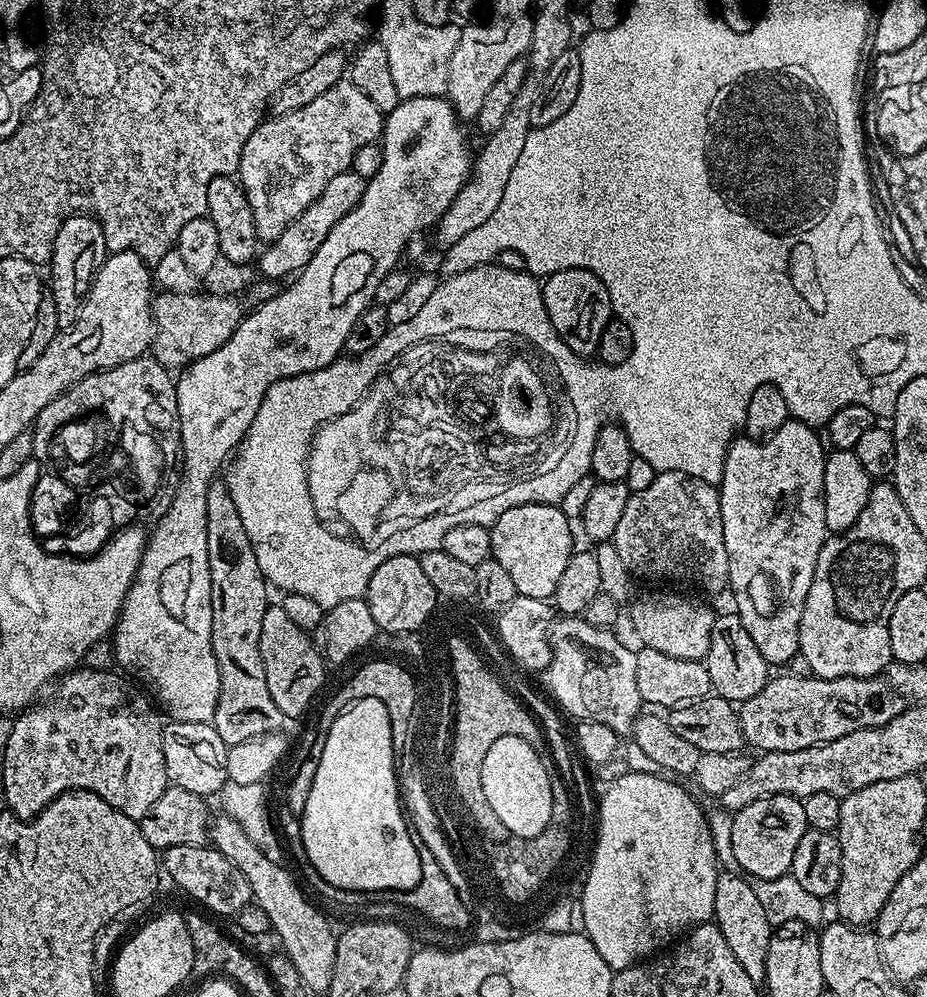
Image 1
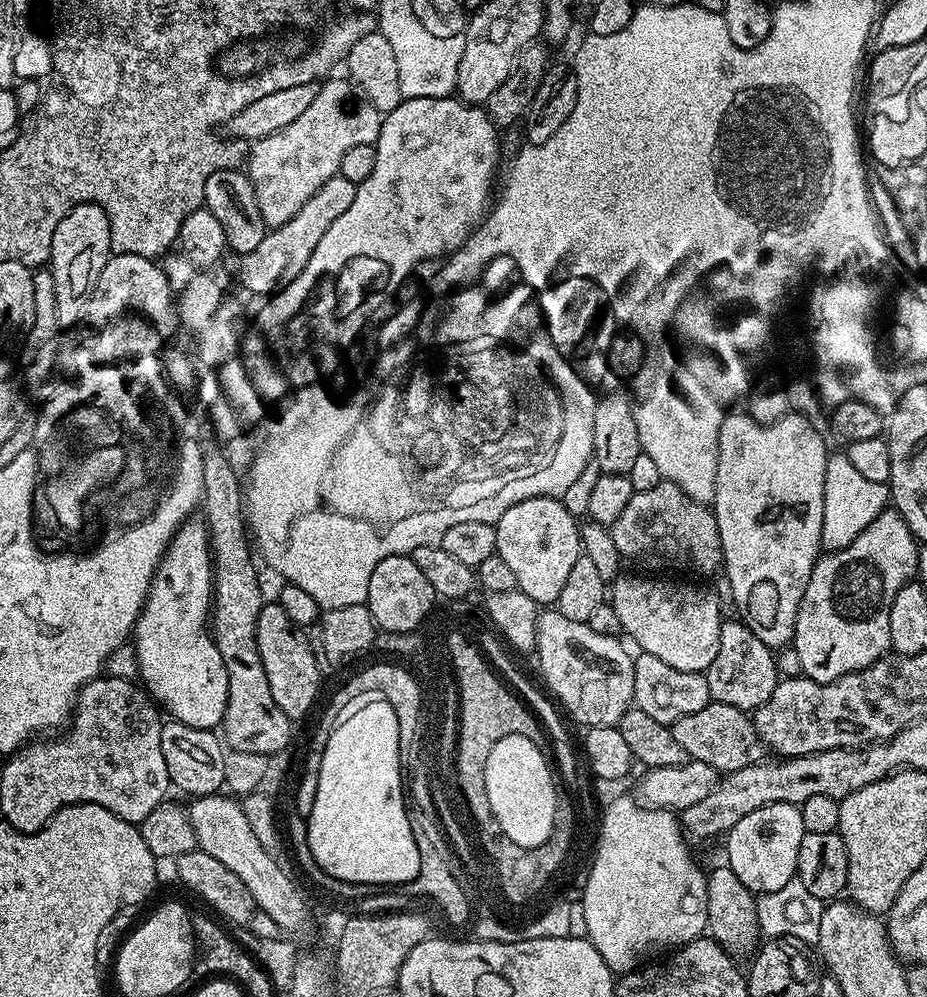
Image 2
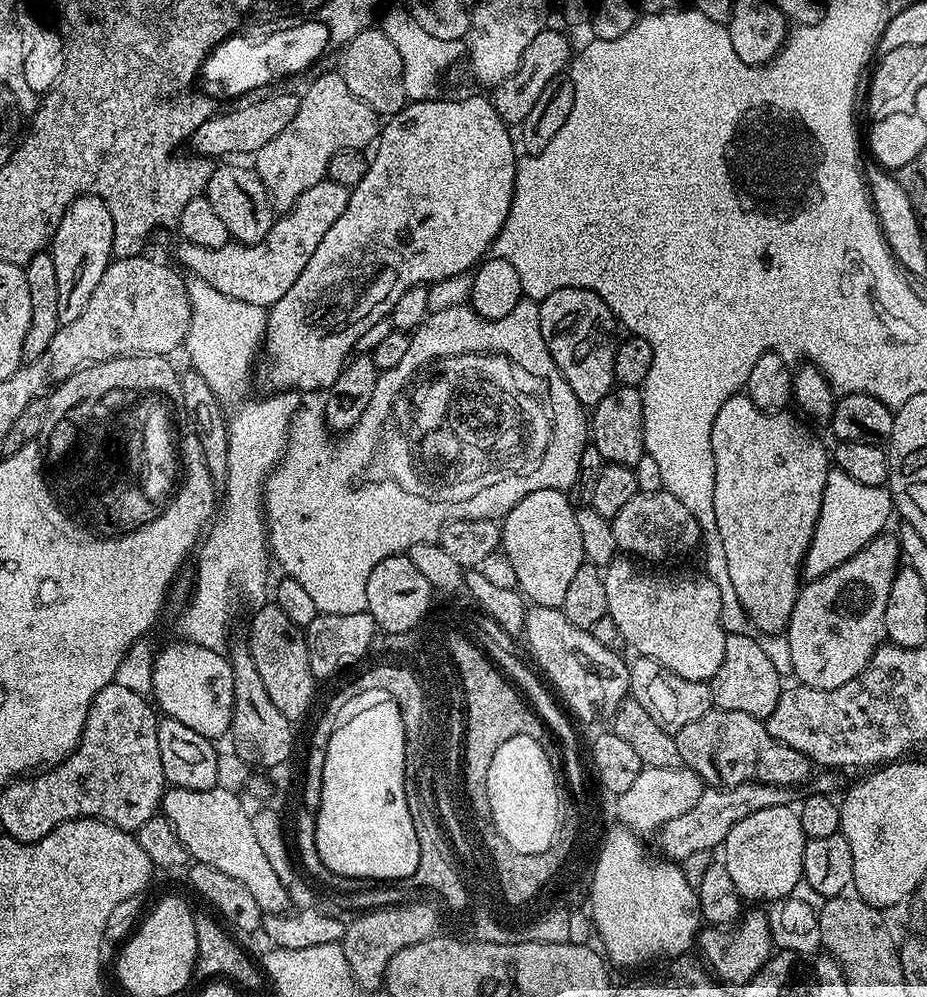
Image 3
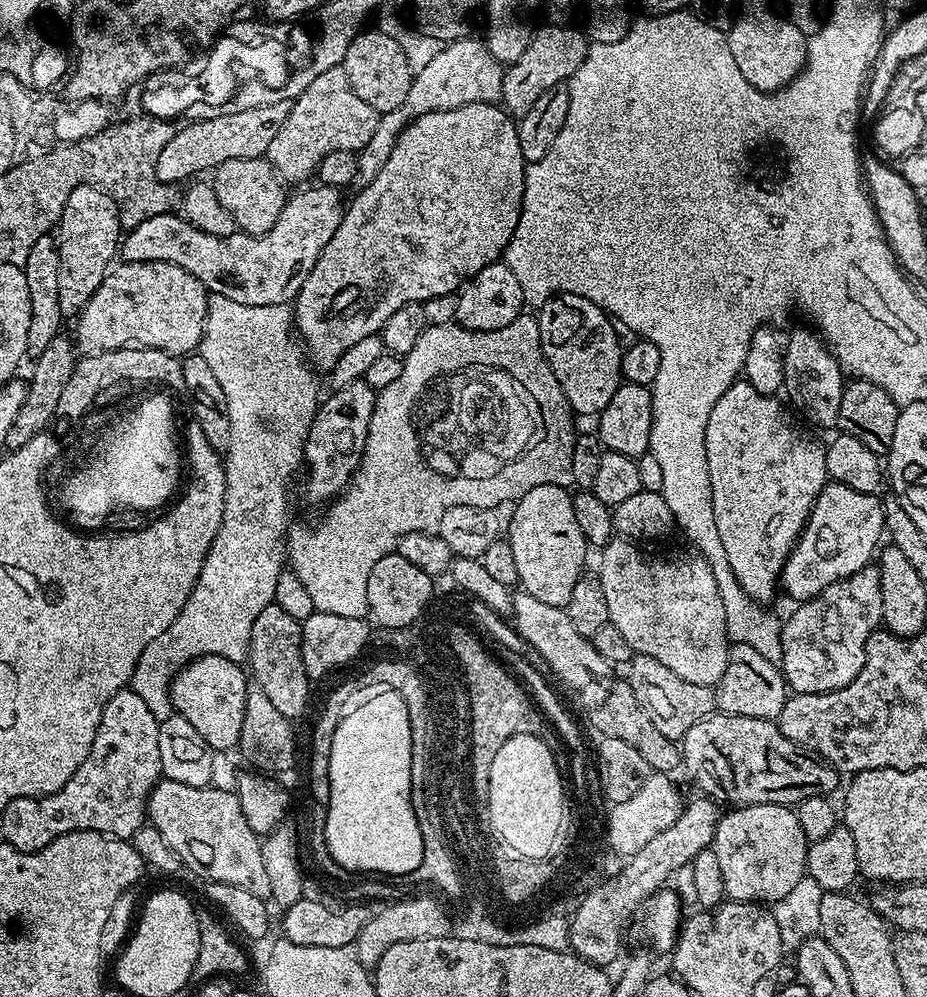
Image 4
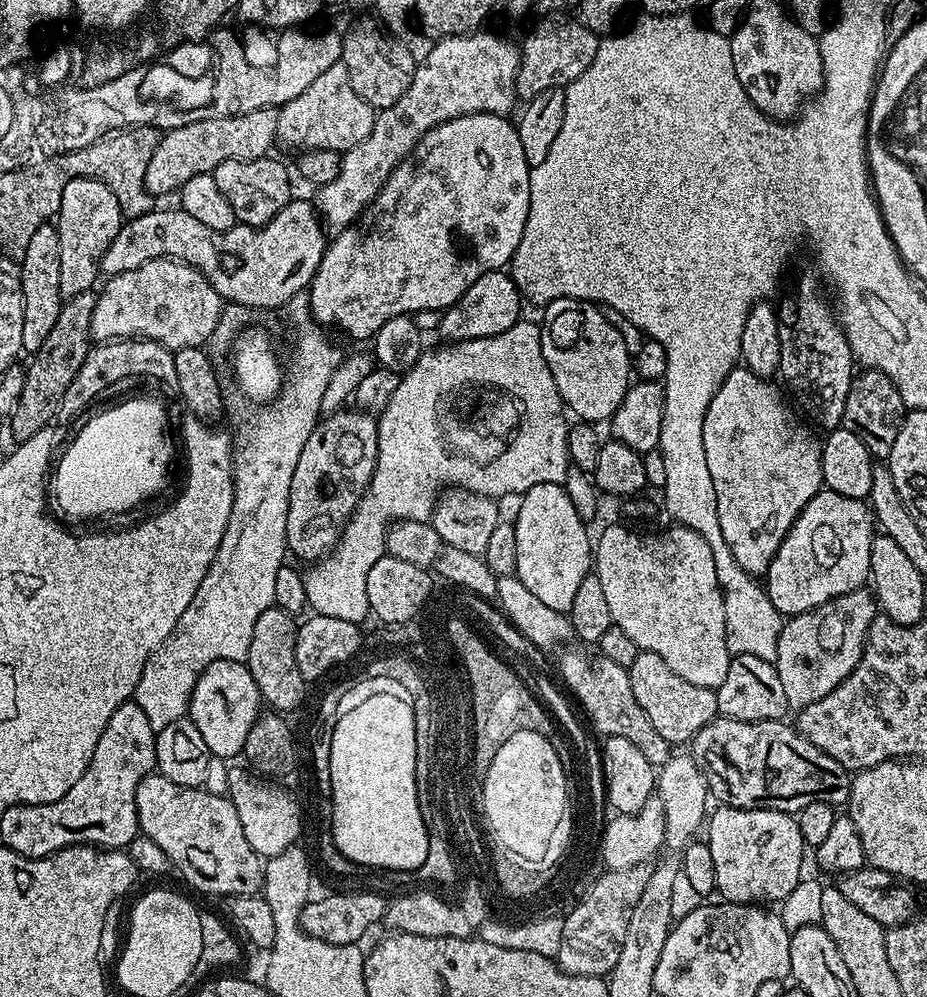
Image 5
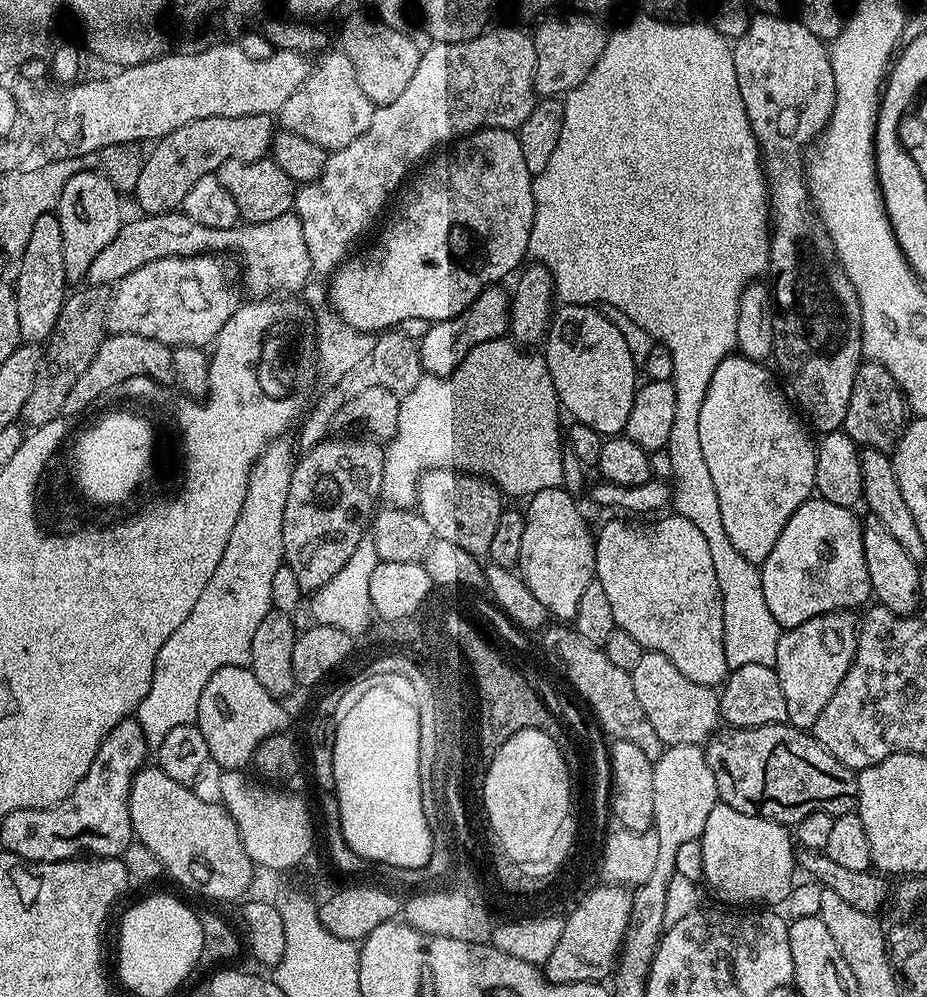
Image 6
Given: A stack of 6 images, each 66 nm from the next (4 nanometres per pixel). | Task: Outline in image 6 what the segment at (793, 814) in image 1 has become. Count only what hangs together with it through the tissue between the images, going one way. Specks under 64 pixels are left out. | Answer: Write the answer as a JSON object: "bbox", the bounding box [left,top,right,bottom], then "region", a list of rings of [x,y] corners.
{"bbox":[700,802,797,906],"region":[[[717,802],[714,810],[710,810],[710,818],[706,818],[706,826],[704,833],[700,836],[700,845],[702,846],[702,868],[704,870],[703,883],[709,884],[718,895],[724,900],[729,900],[732,906],[776,906],[772,904],[783,905],[787,901],[788,896],[792,893],[794,887],[794,879],[792,880],[792,871],[797,871],[797,853],[794,851],[794,836],[785,825],[767,820],[761,816],[751,816],[750,814],[742,814],[738,810],[734,810],[731,806],[723,802]]]}

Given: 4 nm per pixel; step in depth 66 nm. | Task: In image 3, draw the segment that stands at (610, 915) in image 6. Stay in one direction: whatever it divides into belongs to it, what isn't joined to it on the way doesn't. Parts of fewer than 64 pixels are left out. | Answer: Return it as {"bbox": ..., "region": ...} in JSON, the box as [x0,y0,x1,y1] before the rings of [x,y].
{"bbox":[659,784,789,862],"region":[[[739,784],[733,788],[723,786],[705,787],[702,798],[698,798],[698,803],[686,810],[686,814],[678,814],[678,818],[670,818],[664,827],[659,829],[660,848],[665,857],[672,862],[685,862],[691,858],[695,852],[704,852],[707,848],[719,849],[724,843],[726,834],[742,818],[754,814],[758,810],[767,808],[778,808],[789,803],[789,789],[784,786],[774,784]]]}

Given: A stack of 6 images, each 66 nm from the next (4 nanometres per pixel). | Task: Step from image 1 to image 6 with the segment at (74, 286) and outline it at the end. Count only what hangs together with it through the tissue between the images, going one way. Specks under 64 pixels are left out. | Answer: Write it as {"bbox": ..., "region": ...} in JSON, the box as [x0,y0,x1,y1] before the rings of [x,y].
{"bbox":[58,170,122,282],"region":[[[99,170],[76,172],[70,182],[62,186],[58,215],[62,226],[62,258],[66,262],[66,278],[69,282],[83,281],[94,258],[98,258],[99,252],[114,242],[114,234],[118,234],[122,223],[120,200],[121,193]]]}

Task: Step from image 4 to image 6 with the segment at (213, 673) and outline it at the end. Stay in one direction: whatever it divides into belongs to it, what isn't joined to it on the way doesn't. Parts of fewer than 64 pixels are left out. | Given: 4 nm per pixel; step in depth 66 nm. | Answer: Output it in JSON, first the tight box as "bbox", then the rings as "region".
{"bbox":[195,666,289,770],"region":[[[222,666],[222,670],[214,670],[206,690],[202,690],[202,698],[198,698],[195,725],[206,738],[210,759],[225,770],[247,769],[261,742],[283,733],[289,724],[281,701],[254,678],[251,667]]]}

